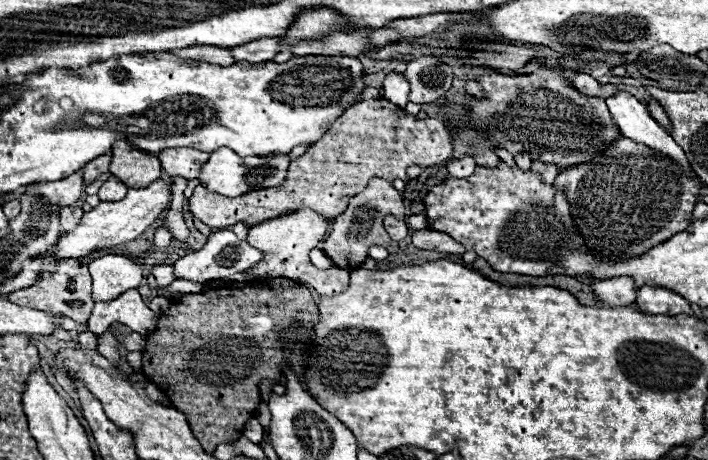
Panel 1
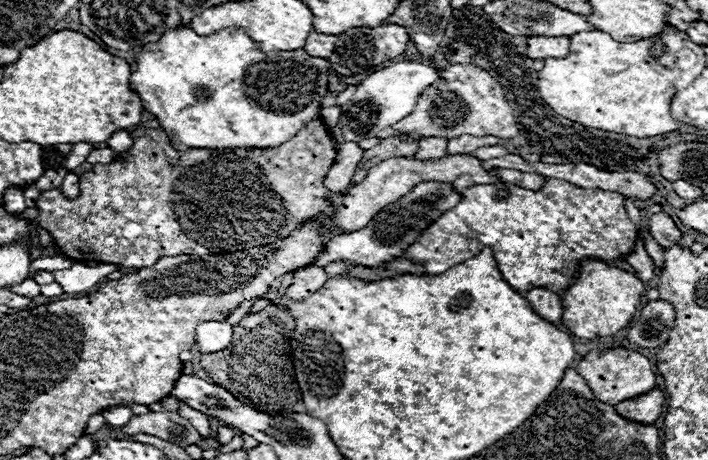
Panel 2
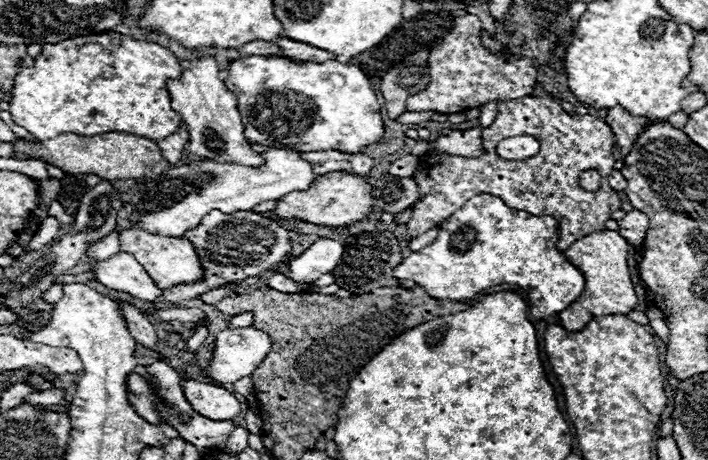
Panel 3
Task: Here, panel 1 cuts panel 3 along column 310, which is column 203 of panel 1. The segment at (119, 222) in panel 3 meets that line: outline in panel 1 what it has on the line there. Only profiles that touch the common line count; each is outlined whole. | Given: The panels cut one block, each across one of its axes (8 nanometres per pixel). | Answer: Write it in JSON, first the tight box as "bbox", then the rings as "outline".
{"bbox":[200,148,290,196],"outline":[[[218,148],[210,154],[210,160],[202,166],[200,172],[200,184],[204,184],[208,190],[218,192],[222,196],[242,196],[252,190],[262,190],[262,188],[274,188],[280,186],[282,180],[286,180],[286,170],[290,164],[288,154],[276,154],[276,156],[248,156],[240,158],[234,150],[230,148]]]}

